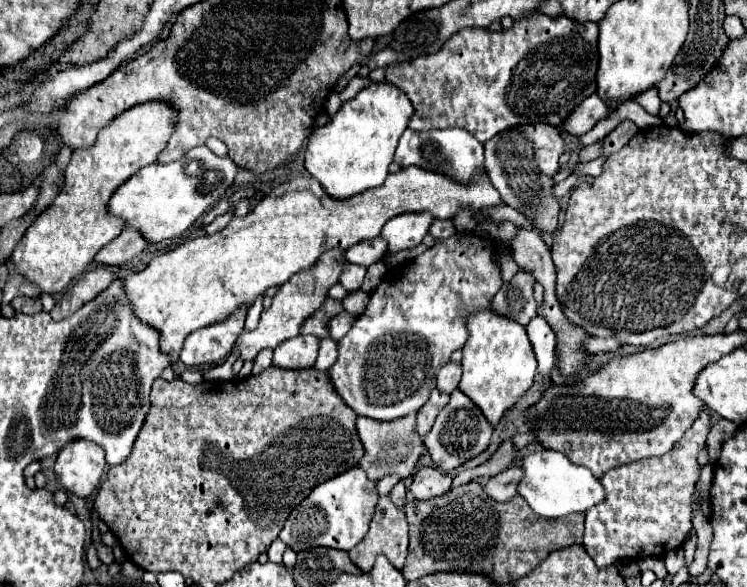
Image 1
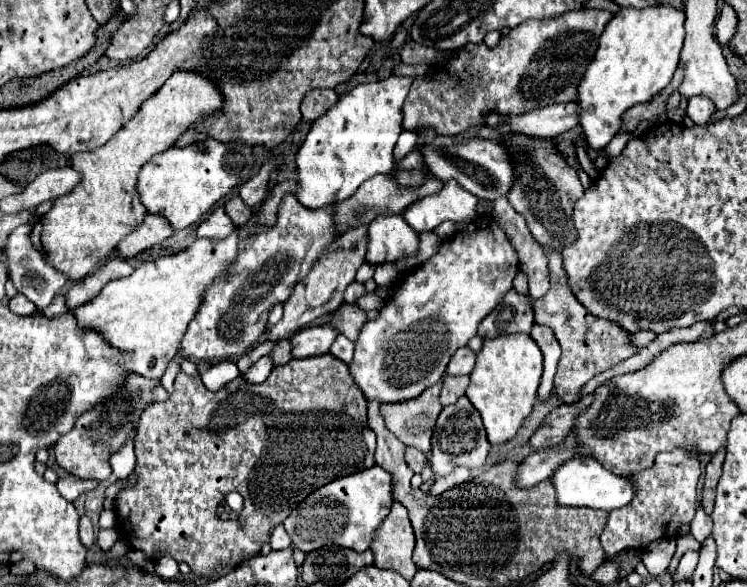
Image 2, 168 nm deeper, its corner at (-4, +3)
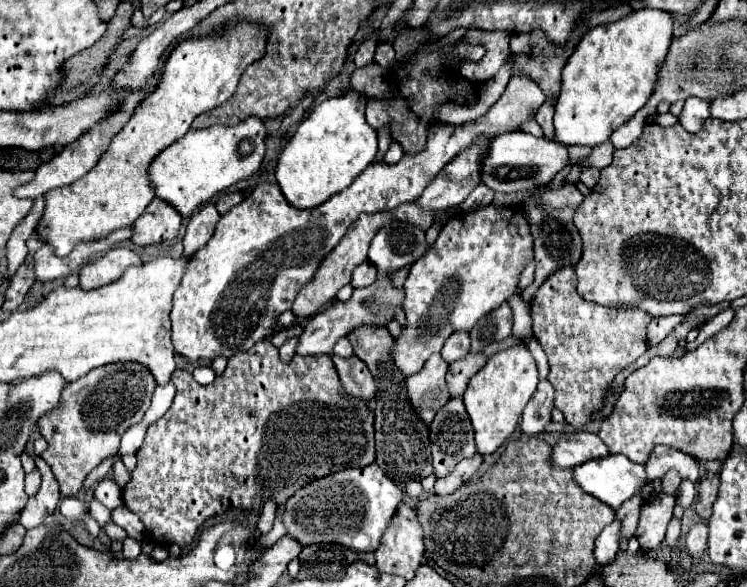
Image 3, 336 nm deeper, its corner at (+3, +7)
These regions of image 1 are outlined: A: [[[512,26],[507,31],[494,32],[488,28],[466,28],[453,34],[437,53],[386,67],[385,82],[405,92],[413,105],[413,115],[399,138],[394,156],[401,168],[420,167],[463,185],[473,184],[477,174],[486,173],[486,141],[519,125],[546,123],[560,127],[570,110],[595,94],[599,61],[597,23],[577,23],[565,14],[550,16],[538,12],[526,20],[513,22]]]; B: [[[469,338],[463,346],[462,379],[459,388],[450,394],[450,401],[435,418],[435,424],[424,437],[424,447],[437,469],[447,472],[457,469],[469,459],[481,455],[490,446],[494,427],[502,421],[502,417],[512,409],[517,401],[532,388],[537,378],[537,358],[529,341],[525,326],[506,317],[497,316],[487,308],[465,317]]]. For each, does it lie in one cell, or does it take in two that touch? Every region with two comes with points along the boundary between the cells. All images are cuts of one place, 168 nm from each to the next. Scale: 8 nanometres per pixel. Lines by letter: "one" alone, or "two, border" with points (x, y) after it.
A: two, border (408, 128), (428, 130), (432, 128), (460, 127), (468, 130), (483, 144)
B: two, border (457, 388), (482, 412), (484, 418), (493, 427)

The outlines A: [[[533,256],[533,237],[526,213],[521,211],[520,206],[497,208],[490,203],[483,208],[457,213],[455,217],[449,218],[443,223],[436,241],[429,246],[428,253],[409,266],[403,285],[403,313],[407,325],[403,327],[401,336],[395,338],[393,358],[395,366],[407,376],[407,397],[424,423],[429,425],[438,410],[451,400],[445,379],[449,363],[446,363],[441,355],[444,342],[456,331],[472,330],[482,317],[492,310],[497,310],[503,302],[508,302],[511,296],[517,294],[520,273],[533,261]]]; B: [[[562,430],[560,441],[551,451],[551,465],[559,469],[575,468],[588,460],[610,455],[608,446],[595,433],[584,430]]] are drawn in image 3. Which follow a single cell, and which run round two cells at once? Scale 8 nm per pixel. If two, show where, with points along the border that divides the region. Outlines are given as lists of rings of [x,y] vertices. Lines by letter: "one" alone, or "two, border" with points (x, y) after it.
A: two, border (440, 353), (433, 353), (422, 367), (407, 376)
B: one

